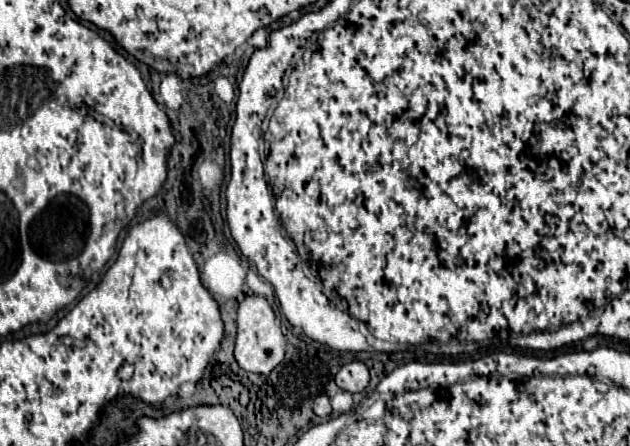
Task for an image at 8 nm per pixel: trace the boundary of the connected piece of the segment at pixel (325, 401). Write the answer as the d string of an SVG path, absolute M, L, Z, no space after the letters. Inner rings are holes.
M325 395L317 397L317 399L315 399L315 407L313 407L313 411L315 411L315 415L327 419L327 417L331 415L331 403L329 403L329 397L325 397Z

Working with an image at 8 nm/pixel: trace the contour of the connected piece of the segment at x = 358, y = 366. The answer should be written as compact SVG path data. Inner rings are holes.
M361 361L347 363L335 375L335 383L349 393L361 393L369 385L369 369Z

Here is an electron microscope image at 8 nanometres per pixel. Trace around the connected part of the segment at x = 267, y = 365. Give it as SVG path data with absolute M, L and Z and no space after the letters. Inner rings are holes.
M247 295L237 311L237 341L235 341L237 363L245 371L267 375L283 361L283 353L285 353L285 337L281 333L281 327L277 325L271 305L261 295Z

